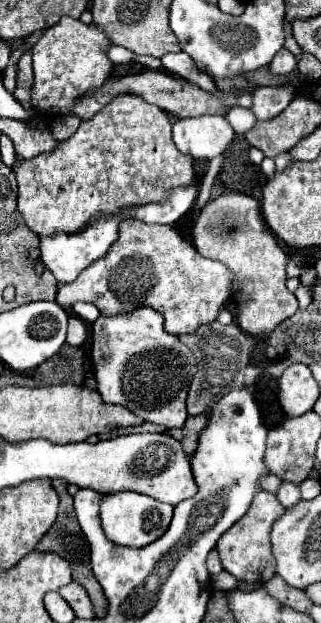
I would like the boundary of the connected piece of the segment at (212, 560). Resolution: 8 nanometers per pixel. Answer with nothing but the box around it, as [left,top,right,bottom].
[206,549,222,577]

